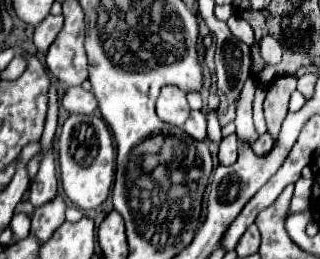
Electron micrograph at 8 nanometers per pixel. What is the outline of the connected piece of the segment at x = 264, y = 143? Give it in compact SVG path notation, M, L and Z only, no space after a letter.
M265 132L263 136L257 138L257 142L253 144L253 150L255 150L257 154L265 154L265 152L271 150L271 146L273 146L273 138L271 138L269 132Z

